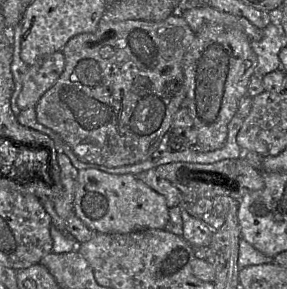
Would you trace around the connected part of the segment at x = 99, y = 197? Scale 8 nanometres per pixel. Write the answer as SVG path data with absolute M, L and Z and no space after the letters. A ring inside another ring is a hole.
M96 169L80 170L74 196L74 213L95 233L131 233L164 229L169 221L165 198L135 175L108 174Z

